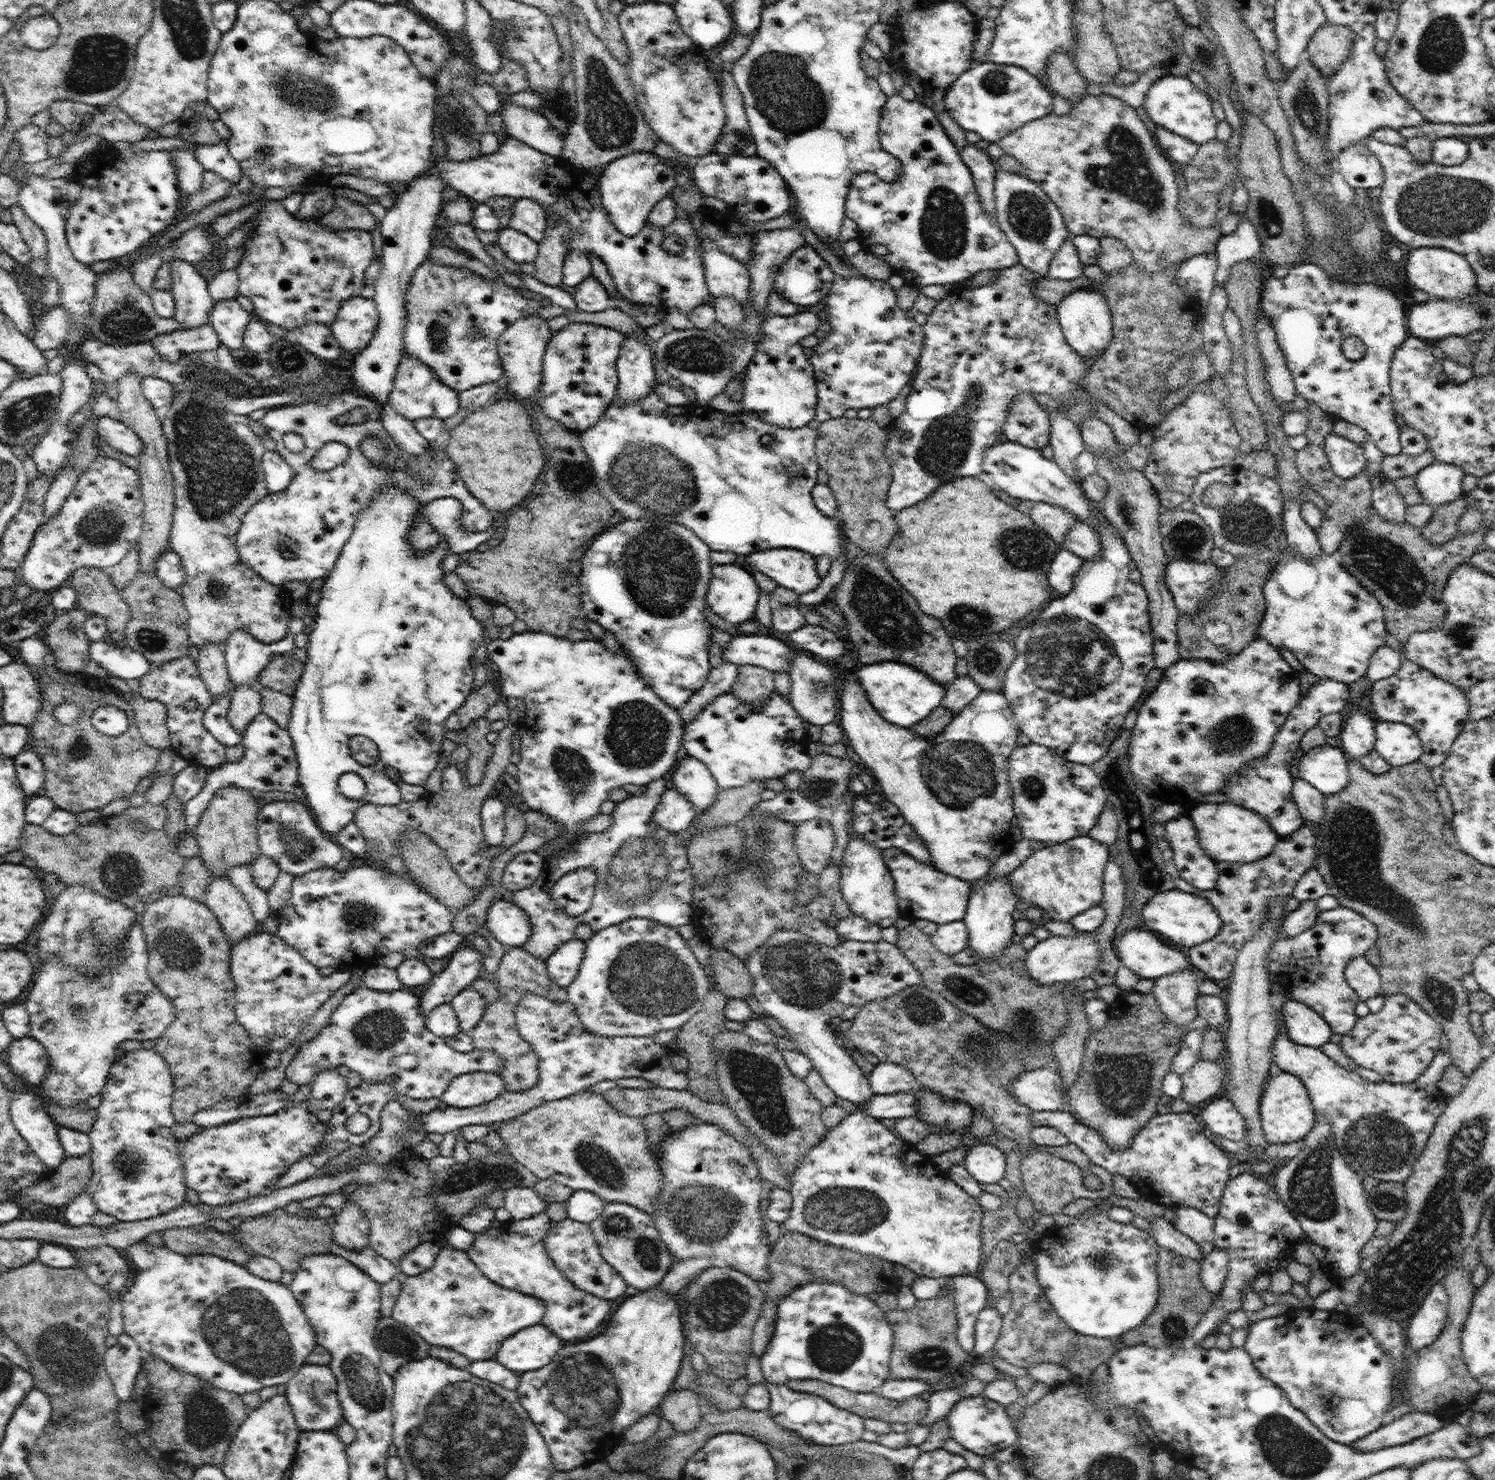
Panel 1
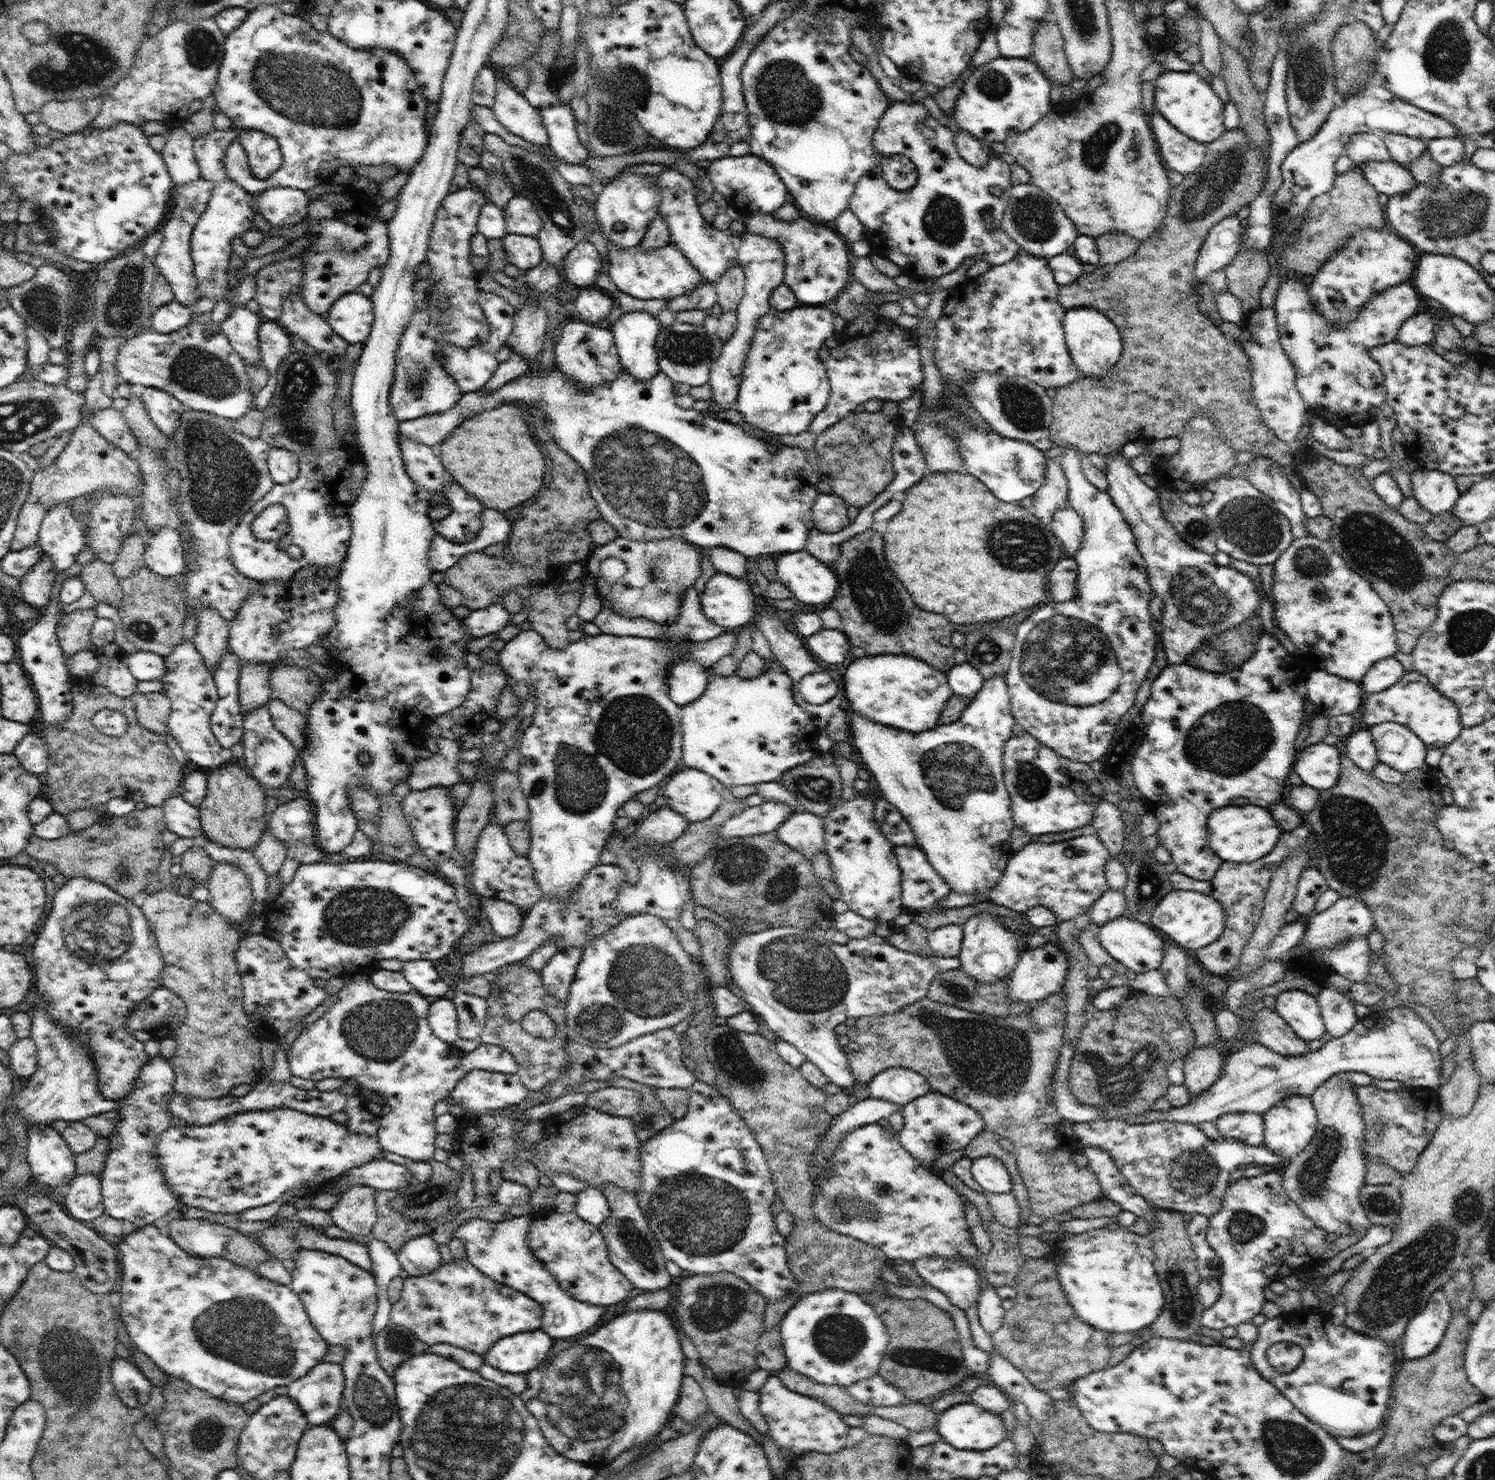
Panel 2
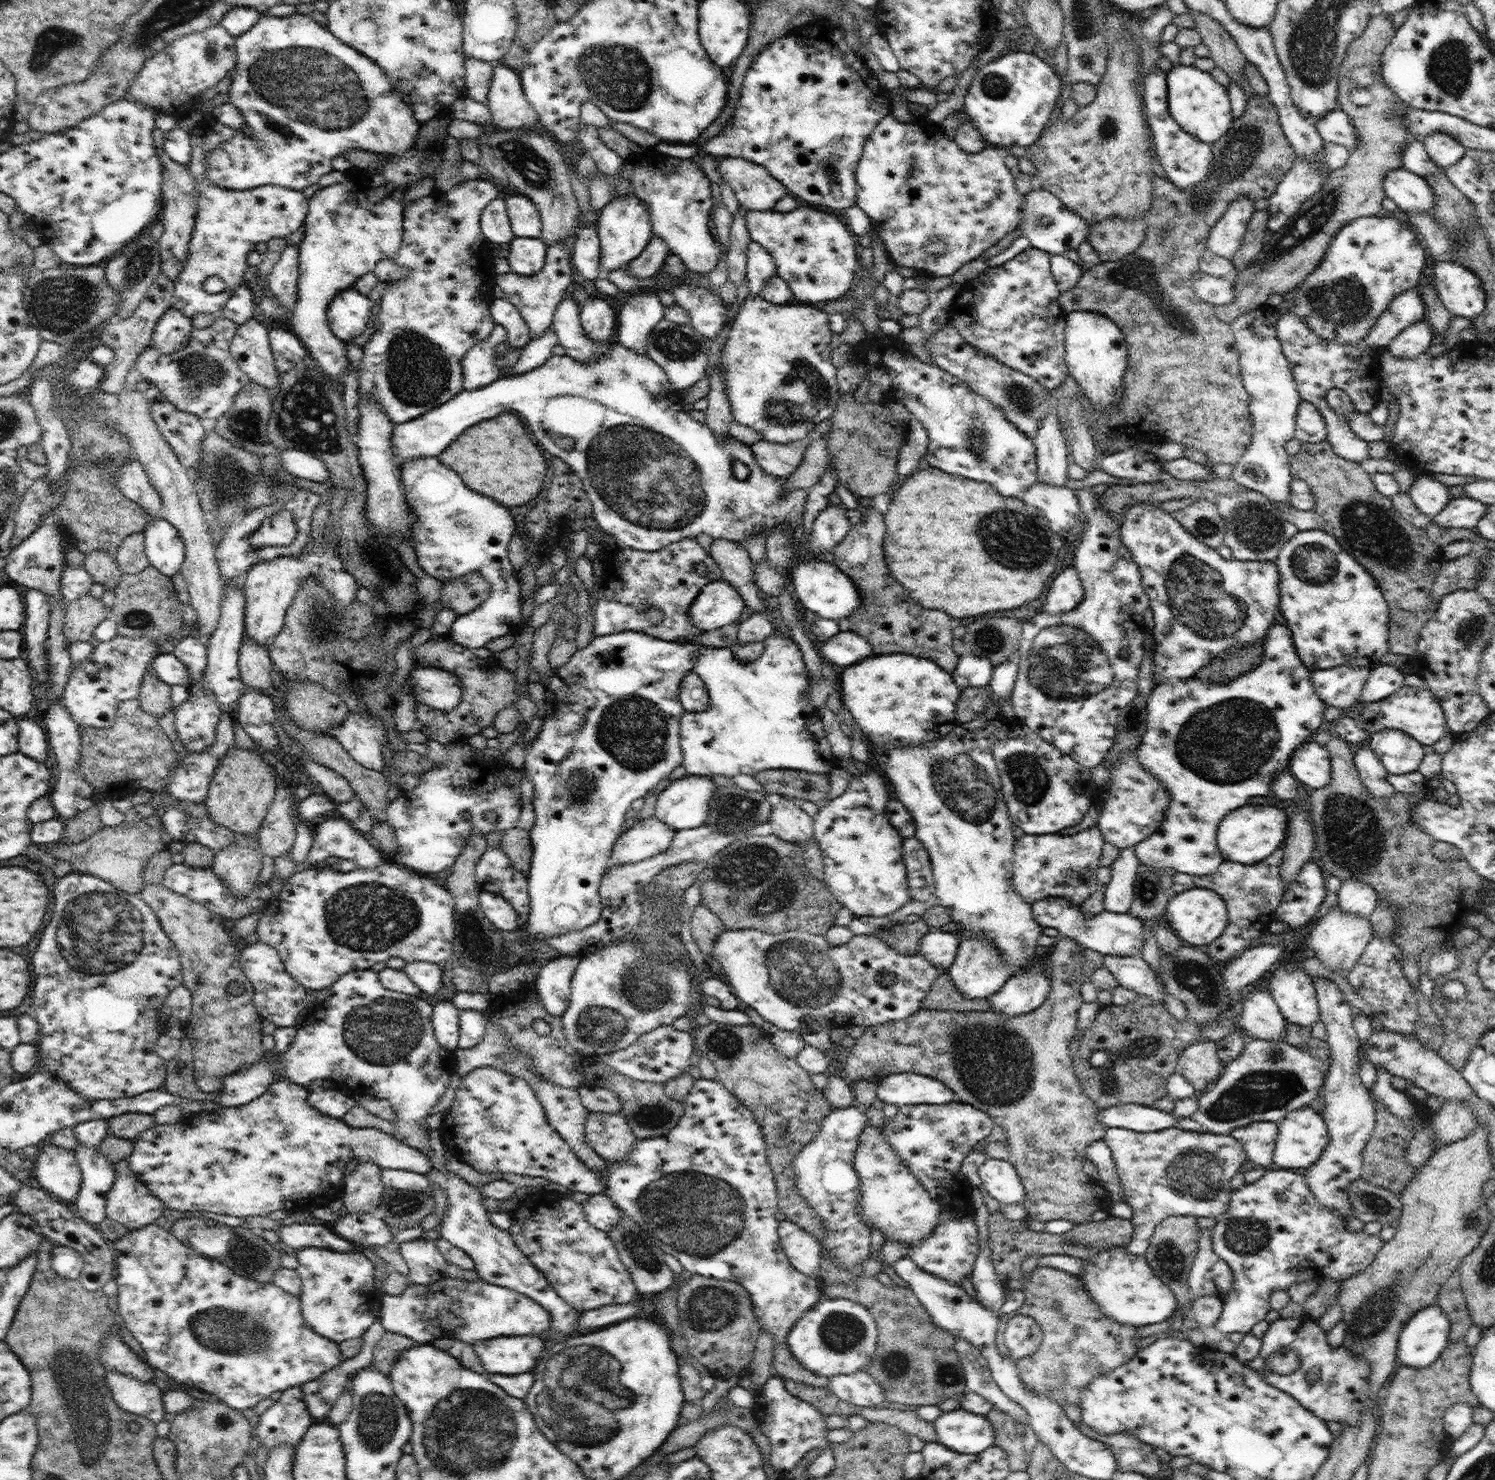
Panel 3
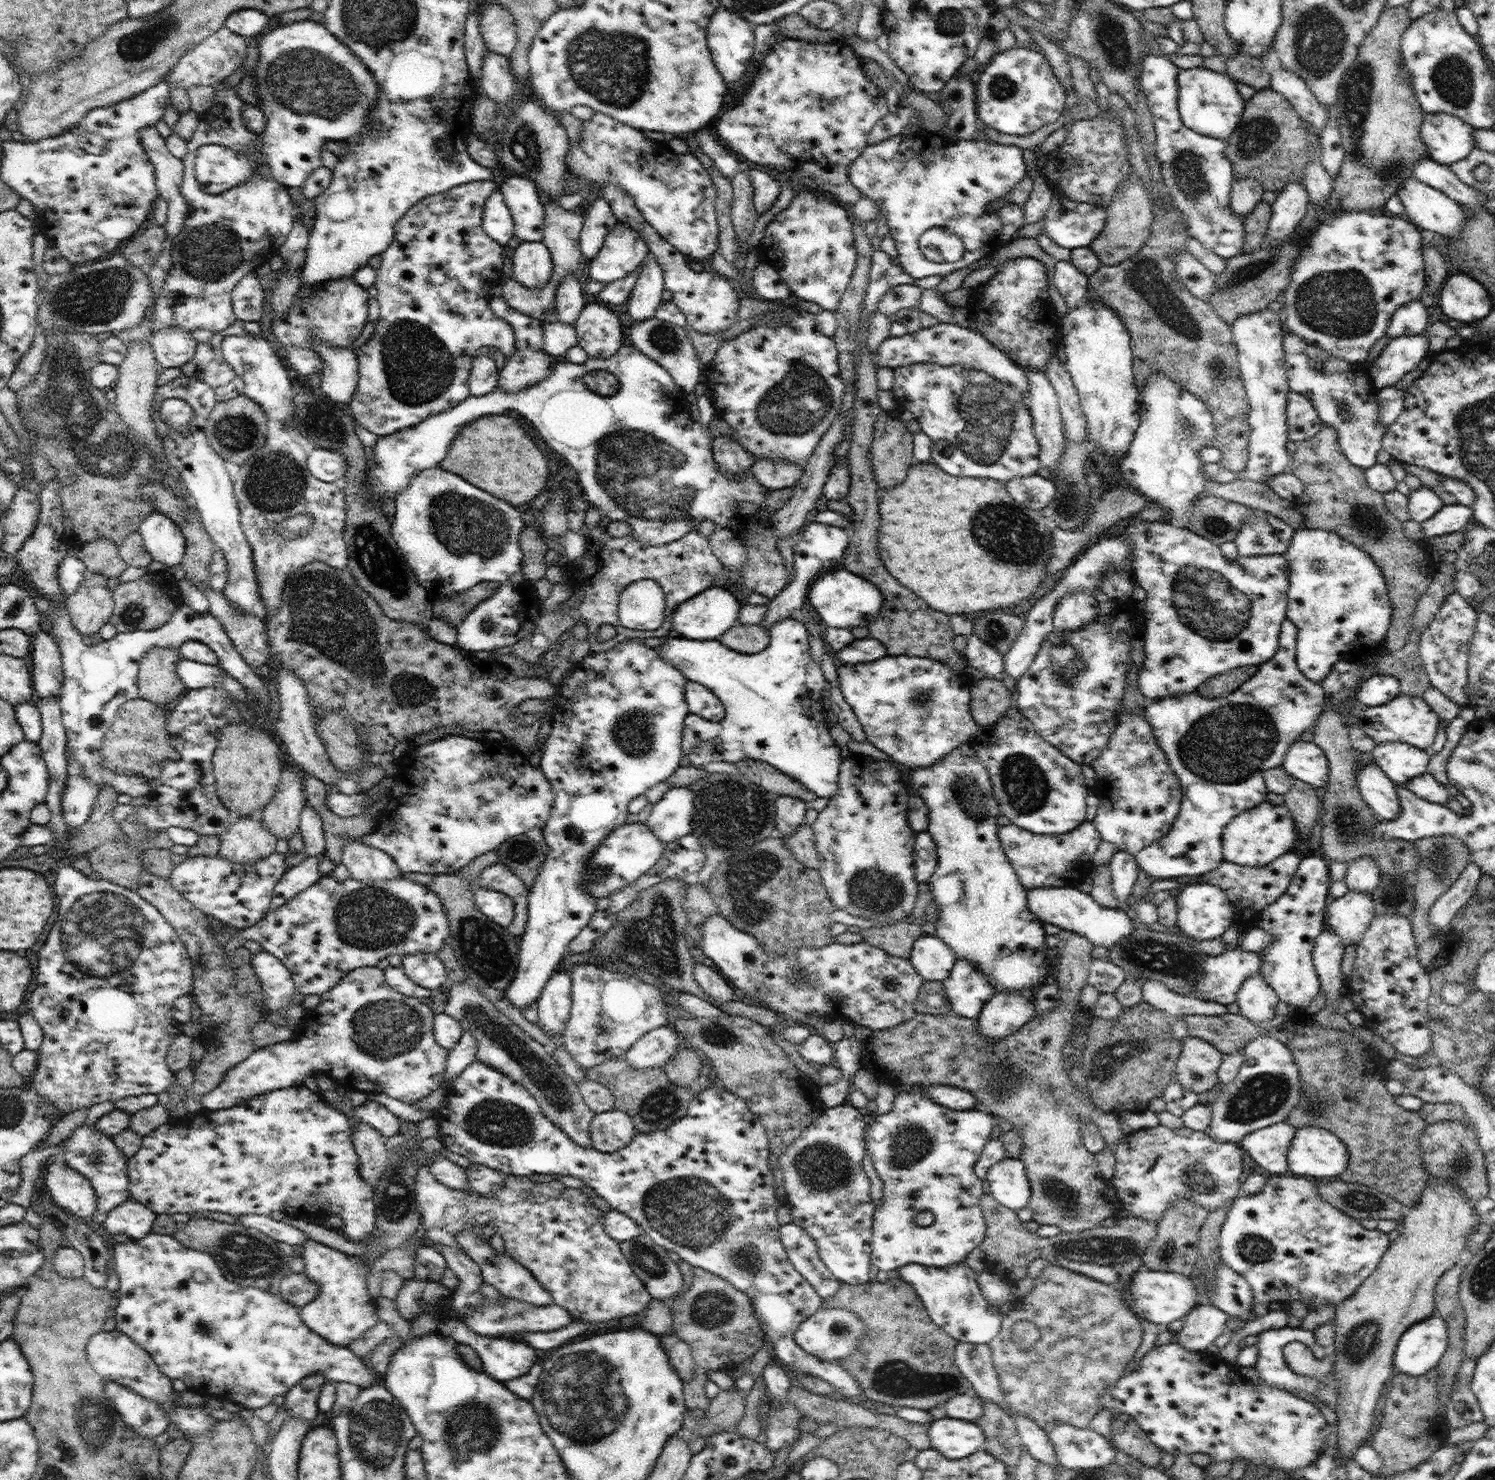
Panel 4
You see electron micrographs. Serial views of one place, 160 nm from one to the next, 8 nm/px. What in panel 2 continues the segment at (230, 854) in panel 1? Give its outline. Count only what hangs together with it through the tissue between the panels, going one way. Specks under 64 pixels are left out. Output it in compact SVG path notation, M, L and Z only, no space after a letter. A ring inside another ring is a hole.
M224 764L212 769L207 775L206 798L198 806L203 836L228 848L254 848L267 828L267 791L238 764Z

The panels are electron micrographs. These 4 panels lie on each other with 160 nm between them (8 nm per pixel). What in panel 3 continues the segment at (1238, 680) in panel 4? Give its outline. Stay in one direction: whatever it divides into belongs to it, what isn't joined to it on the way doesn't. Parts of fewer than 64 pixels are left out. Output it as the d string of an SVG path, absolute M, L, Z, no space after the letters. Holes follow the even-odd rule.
M1262 643L1226 649L1224 653L1220 653L1208 664L1208 668L1206 666L1200 668L1200 672L1196 674L1195 678L1226 685L1228 680L1234 680L1234 678L1252 671L1261 661L1262 652Z

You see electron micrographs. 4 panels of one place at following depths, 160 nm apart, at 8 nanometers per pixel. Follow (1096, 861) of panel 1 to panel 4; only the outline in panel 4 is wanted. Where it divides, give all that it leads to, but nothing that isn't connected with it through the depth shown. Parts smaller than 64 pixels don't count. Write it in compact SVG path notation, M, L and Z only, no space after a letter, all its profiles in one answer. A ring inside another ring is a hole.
M1086 820L1074 830L1059 835L1034 834L1034 832L1018 827L1017 824L1010 823L999 827L999 839L1024 889L1034 890L1034 888L1077 887L1086 875L1092 875L1095 867L1091 858L1100 844L1101 836L1091 821Z

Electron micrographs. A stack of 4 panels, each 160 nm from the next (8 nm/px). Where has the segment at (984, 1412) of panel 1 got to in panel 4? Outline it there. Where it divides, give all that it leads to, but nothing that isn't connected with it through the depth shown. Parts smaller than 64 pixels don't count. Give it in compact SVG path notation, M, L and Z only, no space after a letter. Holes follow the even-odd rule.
M943 1417L928 1425L931 1447L950 1460L970 1456L983 1448L984 1431L975 1421Z

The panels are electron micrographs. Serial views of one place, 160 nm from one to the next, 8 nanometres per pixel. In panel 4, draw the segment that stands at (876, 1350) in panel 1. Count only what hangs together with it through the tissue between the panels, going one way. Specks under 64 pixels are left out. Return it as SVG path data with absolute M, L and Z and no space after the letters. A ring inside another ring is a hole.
M820 1307L810 1318L798 1325L794 1333L794 1340L798 1346L809 1355L817 1356L818 1359L831 1363L839 1362L851 1355L865 1333L865 1324L851 1310L847 1308L824 1308Z

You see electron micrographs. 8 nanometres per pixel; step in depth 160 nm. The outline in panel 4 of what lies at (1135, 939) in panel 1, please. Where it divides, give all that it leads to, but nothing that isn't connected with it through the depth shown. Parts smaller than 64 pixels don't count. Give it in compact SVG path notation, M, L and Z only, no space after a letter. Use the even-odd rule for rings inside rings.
M1077 887L1027 890L1027 903L1030 912L1042 922L1054 924L1065 931L1077 932L1094 947L1104 946L1108 950L1113 944L1128 936L1137 922L1129 910L1106 908Z

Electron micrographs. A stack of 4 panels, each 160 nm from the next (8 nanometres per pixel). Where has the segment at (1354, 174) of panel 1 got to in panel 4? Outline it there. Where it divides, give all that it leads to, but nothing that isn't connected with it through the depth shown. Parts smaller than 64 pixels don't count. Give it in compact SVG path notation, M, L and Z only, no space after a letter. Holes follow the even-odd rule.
M1410 178L1400 185L1396 196L1404 206L1404 217L1421 230L1431 230L1442 236L1457 236L1465 225L1466 216L1451 197Z

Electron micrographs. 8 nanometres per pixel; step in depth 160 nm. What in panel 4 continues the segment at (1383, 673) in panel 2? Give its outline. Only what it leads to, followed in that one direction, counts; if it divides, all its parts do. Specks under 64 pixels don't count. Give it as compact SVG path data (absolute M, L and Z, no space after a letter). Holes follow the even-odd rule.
M1370 671L1355 689L1356 698L1367 707L1380 706L1400 695L1400 681L1390 675Z

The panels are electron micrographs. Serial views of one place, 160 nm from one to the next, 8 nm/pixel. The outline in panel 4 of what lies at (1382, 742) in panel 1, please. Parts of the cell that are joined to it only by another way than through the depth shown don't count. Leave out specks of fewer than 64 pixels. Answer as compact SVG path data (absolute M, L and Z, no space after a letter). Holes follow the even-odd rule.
M1402 742L1375 745L1373 760L1394 783L1404 784L1428 770L1430 753Z

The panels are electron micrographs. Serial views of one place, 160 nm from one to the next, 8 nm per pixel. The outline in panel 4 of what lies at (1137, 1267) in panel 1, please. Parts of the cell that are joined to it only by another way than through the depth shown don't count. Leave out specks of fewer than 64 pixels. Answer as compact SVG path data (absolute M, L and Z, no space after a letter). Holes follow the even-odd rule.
M1145 1267L1137 1270L1130 1283L1130 1292L1123 1292L1129 1307L1139 1316L1164 1327L1174 1320L1184 1319L1185 1316L1198 1305L1198 1292L1189 1276L1150 1270Z

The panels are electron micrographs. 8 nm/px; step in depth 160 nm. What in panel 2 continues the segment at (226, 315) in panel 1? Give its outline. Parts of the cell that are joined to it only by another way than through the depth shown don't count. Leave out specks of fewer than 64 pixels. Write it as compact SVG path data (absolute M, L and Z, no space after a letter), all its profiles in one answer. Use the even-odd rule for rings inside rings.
M242 306L234 308L231 315L220 324L221 331L229 338L236 354L248 364L262 363L258 338L262 321L259 313Z

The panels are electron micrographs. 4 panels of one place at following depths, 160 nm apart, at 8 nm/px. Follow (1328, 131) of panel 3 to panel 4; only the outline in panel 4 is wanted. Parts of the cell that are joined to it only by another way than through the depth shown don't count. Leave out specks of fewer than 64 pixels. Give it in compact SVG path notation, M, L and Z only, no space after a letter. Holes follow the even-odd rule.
M1284 68L1272 71L1270 88L1284 96L1300 118L1311 124L1313 131L1321 133L1326 128L1331 114L1313 95L1307 82L1295 72Z

